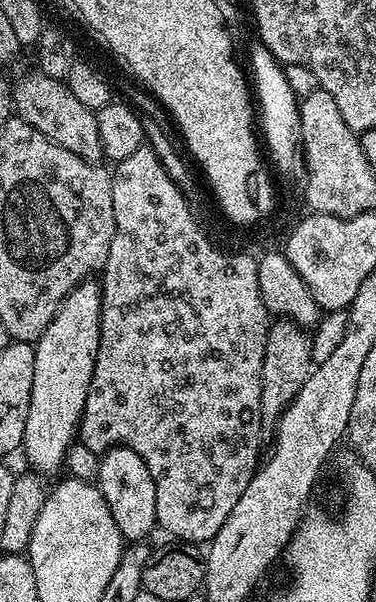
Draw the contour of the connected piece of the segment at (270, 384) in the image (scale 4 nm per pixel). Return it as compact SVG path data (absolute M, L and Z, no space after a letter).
M279 318L268 327L265 362L261 362L261 422L264 433L274 433L279 416L297 398L301 386L311 377L311 337L299 325Z

